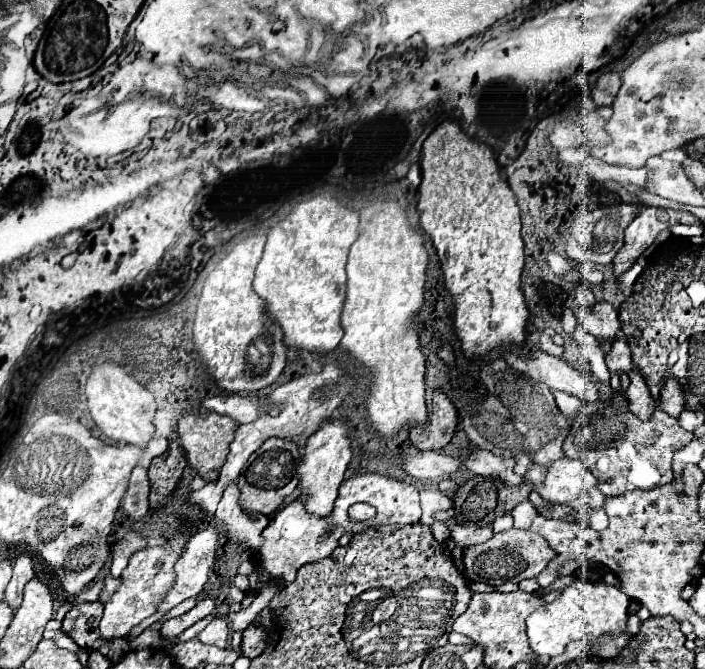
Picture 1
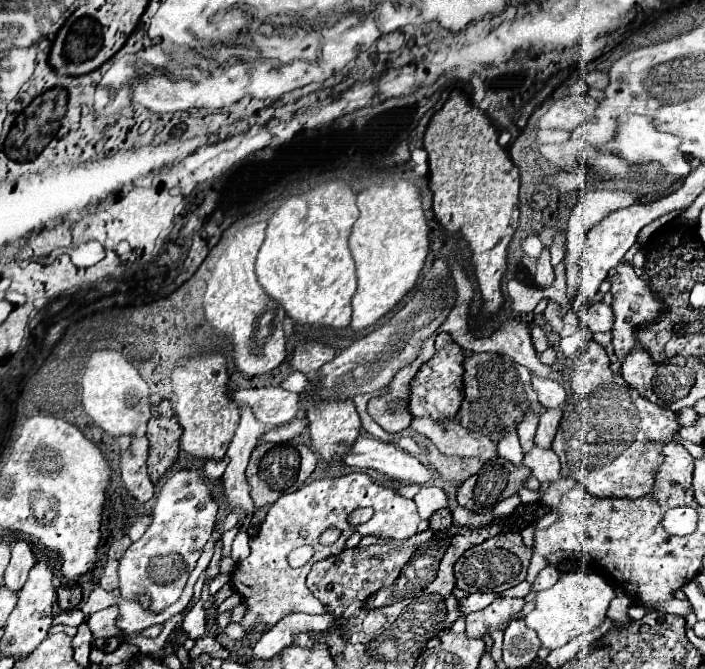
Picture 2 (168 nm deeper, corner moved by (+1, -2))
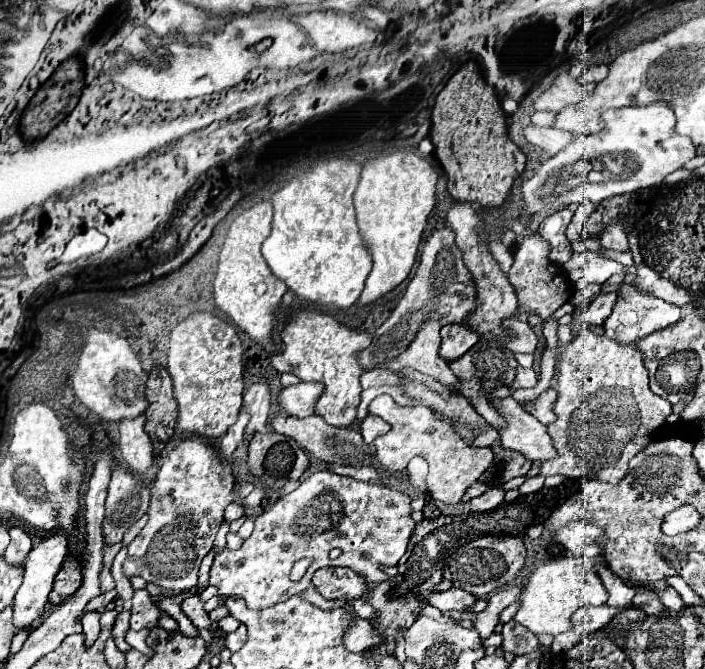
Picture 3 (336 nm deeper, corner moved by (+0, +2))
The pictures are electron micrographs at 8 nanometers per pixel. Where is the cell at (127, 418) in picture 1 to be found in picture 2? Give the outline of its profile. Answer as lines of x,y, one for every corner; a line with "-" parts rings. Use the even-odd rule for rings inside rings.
96,351
92,353
84,383
84,409
94,419
94,423
108,435
134,435
142,425
148,423
150,415
150,389
140,377
138,369
130,365
118,351

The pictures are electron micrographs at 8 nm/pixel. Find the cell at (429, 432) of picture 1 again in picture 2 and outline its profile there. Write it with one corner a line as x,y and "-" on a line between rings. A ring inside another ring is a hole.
440,333
436,337
436,353
432,357
432,375
426,381
424,389
416,389
416,391
410,393
408,409
414,417
430,415
438,423
446,421
450,417
456,417
456,413
460,409
460,403
462,403
462,373
464,373
462,359
464,359
464,353
452,341
452,337
446,335
446,333

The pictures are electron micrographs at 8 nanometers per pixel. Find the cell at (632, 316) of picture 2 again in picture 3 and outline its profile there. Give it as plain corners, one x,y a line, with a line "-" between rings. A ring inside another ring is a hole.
627,273
625,277
625,283
621,285
619,289
619,303
615,305
613,313
609,315
609,319
603,323
603,329
605,329
605,335
613,341
619,341
623,345
629,345
629,343
635,343
639,341
641,337
647,337
659,329
665,329
669,325
675,325
679,319
681,319
681,309
677,305
671,305
663,299
657,299
657,297
651,297
651,295
645,295
641,293
639,289
635,289
631,285
631,281
635,279
633,273

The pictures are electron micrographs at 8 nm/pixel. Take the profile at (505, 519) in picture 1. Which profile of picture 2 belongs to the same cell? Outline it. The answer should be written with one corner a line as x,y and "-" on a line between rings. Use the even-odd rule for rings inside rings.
512,495
512,497
500,501
500,503
494,507
494,517
504,519
504,517
512,515
514,509
518,509
518,505
520,505
520,497
518,497
518,495

